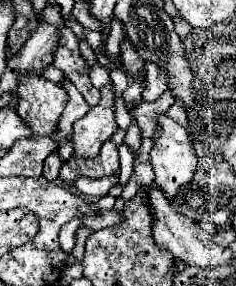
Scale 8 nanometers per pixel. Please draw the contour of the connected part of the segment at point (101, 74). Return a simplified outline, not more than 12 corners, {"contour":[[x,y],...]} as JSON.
{"contour":[[96,63],[89,75],[98,89],[112,82],[108,70]]}

